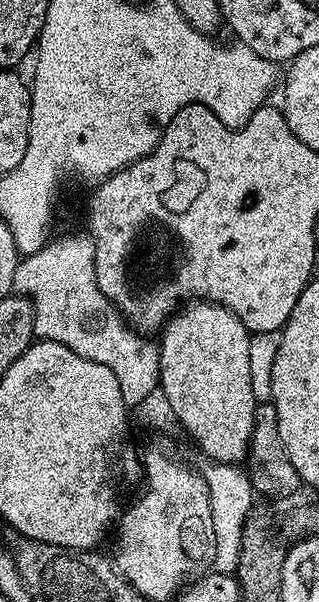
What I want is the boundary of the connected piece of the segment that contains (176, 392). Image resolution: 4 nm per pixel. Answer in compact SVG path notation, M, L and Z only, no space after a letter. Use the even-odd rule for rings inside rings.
M205 300L195 301L185 310L179 309L177 313L171 317L170 321L162 327L160 331L160 339L157 343L158 347L158 380L164 395L168 398L172 412L176 419L177 425L180 424L190 433L190 438L210 457L211 463L233 463L242 464L247 461L249 452L249 440L253 432L253 420L256 407L256 399L252 392L252 375L248 373L248 344L250 343L251 333L246 329L246 325L235 316L230 310L218 305L216 302L207 302Z

